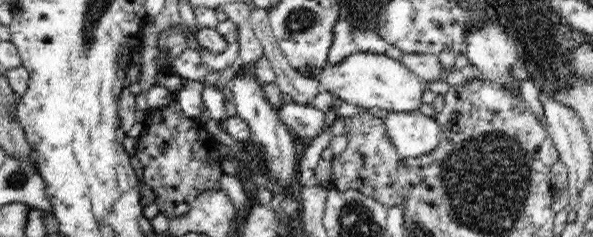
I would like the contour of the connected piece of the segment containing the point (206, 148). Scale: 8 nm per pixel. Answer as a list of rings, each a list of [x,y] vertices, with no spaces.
[[[177,102],[147,116],[135,153],[144,165],[143,181],[152,191],[153,202],[159,207],[159,214],[167,220],[187,215],[203,191],[220,189],[220,181],[225,174],[220,155],[219,145],[205,125],[186,117]]]

